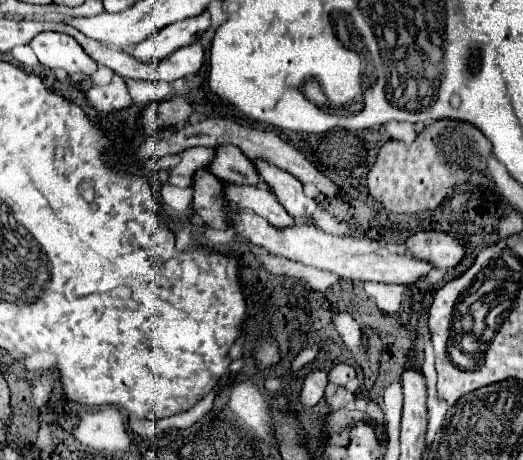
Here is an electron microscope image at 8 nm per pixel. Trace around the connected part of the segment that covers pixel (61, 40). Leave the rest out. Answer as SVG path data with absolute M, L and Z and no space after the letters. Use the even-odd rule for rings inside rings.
M40 33L32 39L30 47L34 49L40 65L48 69L64 69L68 75L82 73L94 75L98 65L84 55L82 47L64 33Z

